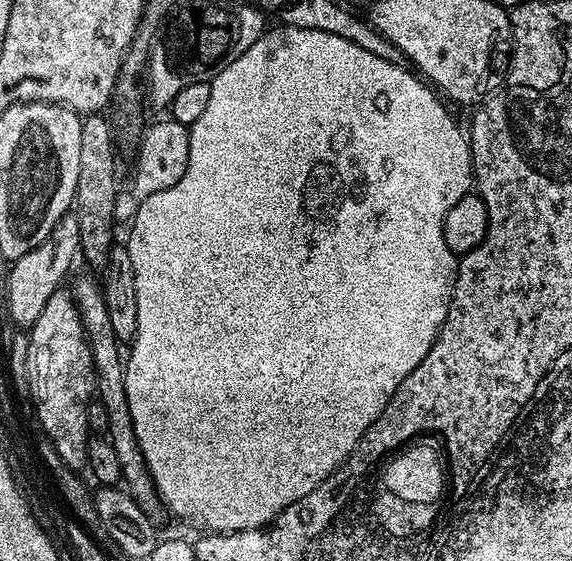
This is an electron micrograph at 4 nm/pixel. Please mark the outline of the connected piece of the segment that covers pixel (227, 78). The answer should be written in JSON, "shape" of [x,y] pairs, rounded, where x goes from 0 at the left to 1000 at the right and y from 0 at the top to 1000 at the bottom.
{"shape":[[[481,46],[460,59],[421,103],[400,111],[393,125],[386,125],[376,141],[367,144],[369,160],[365,189],[344,217],[330,223],[327,244],[330,246],[330,282],[323,296],[323,310],[316,310],[316,324],[309,332],[295,332],[295,339],[274,339],[274,346],[260,346],[247,360],[234,392],[227,394],[229,422],[219,430],[219,440],[226,462],[233,465],[233,496],[240,510],[240,595],[226,615],[226,626],[219,635],[219,702],[226,713],[226,738],[233,749],[233,766],[240,774],[240,788],[247,795],[247,809],[257,825],[260,845],[271,861],[271,873],[278,881],[283,904],[292,904],[306,920],[320,927],[343,927],[357,934],[357,943],[376,952],[400,948],[427,948],[437,941],[458,941],[479,929],[490,913],[497,913],[505,900],[533,888],[568,852],[586,843],[594,827],[601,827],[614,815],[614,804],[635,784],[635,775],[652,759],[652,752],[663,749],[663,740],[673,731],[673,724],[687,709],[687,702],[736,652],[736,638],[750,631],[764,595],[781,565],[781,554],[788,544],[788,526],[795,515],[795,488],[799,483],[797,451],[785,446],[774,415],[778,381],[806,360],[806,353],[818,348],[827,335],[827,308],[823,303],[823,258],[818,244],[795,223],[783,187],[764,169],[759,155],[748,153],[724,127],[710,128],[705,114],[689,114],[673,103],[659,103],[659,96],[645,96],[645,89],[631,89],[617,75],[603,68],[589,68],[589,61],[568,61],[568,53],[526,53],[524,50],[503,50]]]}

